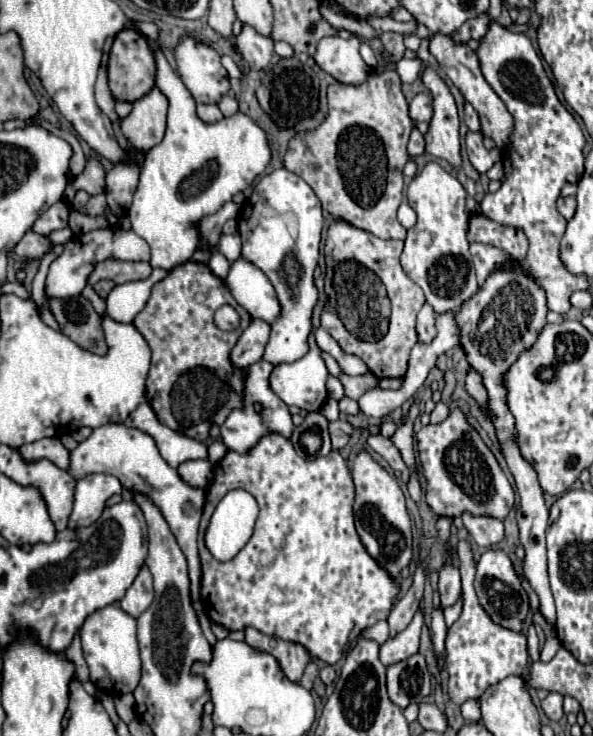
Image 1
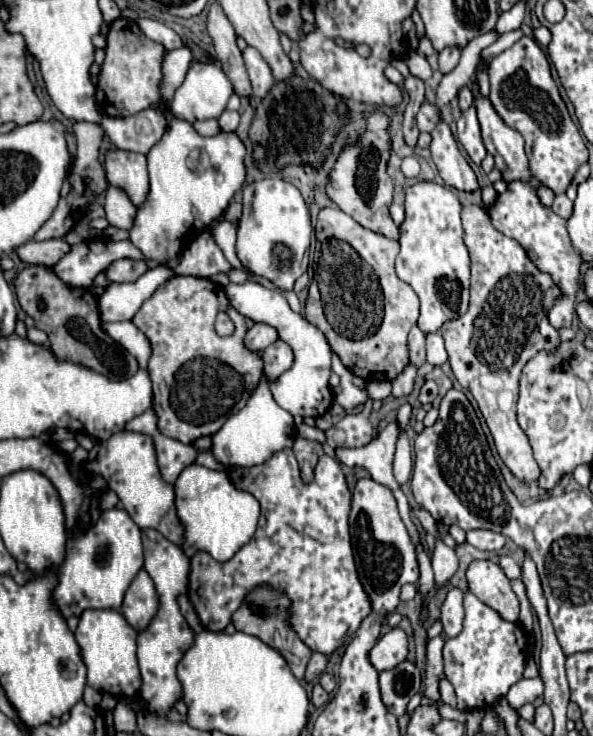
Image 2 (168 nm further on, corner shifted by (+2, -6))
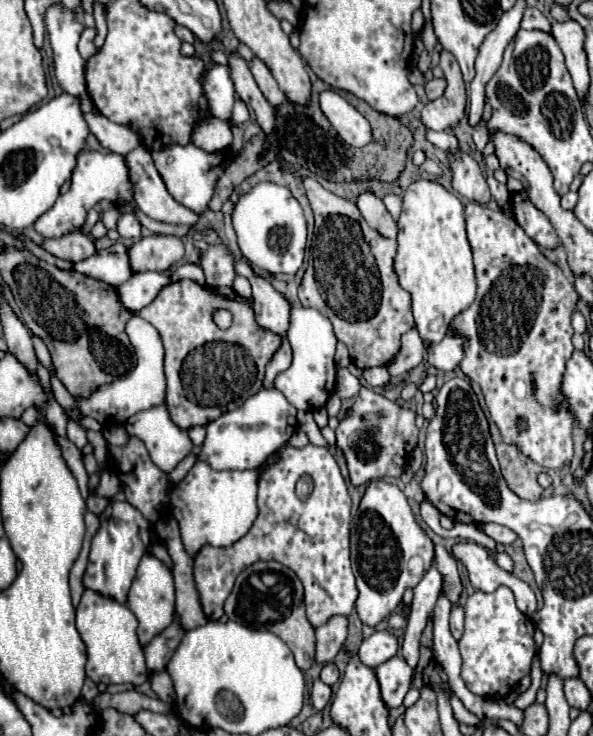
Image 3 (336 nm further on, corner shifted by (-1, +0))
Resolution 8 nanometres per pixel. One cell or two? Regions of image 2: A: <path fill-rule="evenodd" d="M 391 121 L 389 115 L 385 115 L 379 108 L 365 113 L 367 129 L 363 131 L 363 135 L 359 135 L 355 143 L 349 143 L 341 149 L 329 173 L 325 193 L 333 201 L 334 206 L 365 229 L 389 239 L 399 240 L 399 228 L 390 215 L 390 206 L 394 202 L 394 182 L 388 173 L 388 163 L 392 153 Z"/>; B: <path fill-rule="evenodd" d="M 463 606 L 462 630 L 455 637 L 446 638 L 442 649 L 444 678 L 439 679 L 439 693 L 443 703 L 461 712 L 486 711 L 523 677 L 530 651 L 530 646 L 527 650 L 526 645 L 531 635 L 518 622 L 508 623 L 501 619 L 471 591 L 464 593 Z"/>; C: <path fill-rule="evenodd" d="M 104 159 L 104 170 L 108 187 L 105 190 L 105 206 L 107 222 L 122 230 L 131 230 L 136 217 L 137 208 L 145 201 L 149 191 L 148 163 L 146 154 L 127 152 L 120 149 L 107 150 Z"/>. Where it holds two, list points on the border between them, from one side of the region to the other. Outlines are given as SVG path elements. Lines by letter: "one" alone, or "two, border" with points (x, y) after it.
A: one
B: two, border (444, 678), (453, 687), (456, 707)
C: two, border (108, 184), (120, 187), (137, 206)

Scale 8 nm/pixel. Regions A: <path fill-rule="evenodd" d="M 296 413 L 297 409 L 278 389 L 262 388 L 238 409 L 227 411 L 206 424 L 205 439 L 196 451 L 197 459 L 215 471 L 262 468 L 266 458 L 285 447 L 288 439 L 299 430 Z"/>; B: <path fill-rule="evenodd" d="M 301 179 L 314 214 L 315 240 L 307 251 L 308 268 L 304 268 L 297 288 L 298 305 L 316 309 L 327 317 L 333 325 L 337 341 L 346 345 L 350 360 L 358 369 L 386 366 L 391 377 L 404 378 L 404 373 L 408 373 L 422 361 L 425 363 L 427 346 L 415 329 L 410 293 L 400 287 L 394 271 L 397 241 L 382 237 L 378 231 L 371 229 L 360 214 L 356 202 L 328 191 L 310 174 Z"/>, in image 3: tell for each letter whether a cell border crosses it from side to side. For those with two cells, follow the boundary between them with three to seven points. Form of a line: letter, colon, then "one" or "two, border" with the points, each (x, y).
A: one
B: two, border (414, 328), (410, 328), (400, 338), (398, 351), (387, 365)

